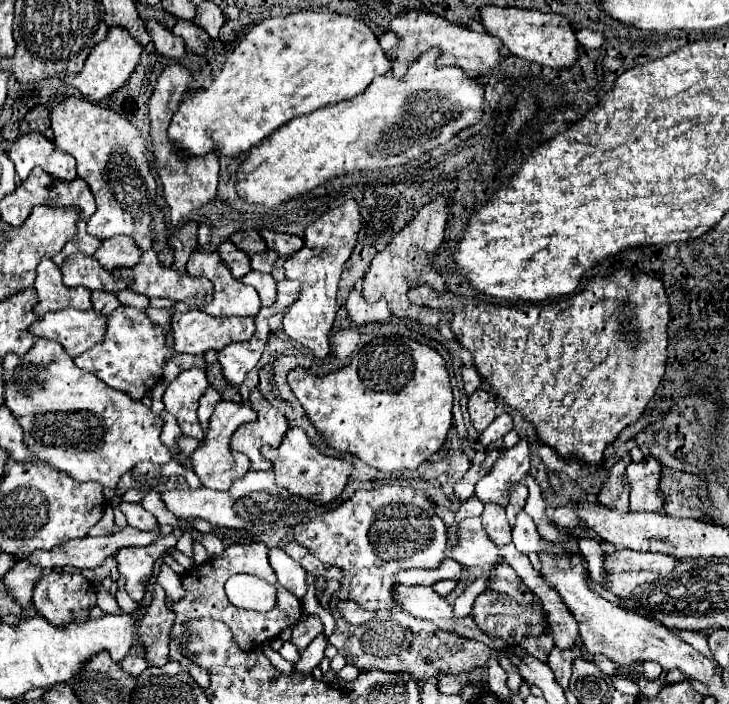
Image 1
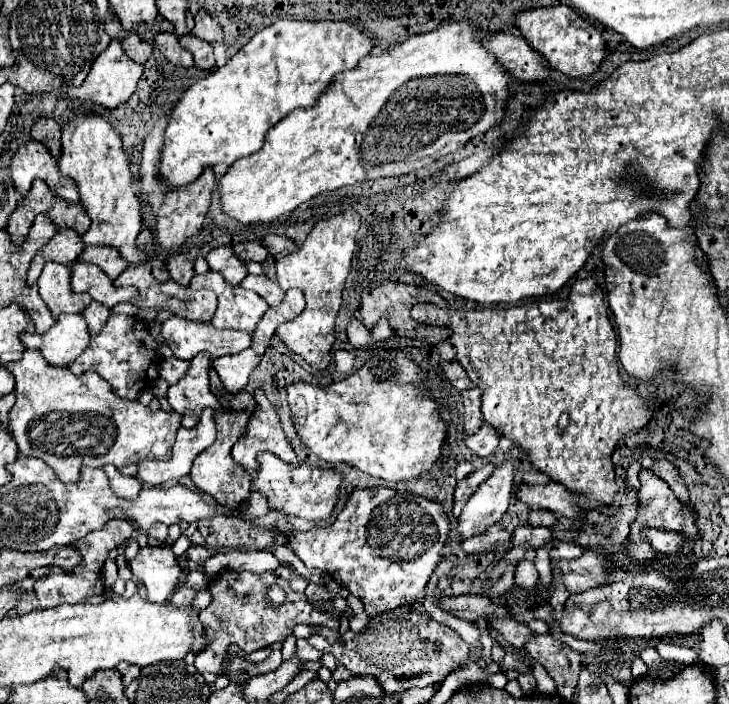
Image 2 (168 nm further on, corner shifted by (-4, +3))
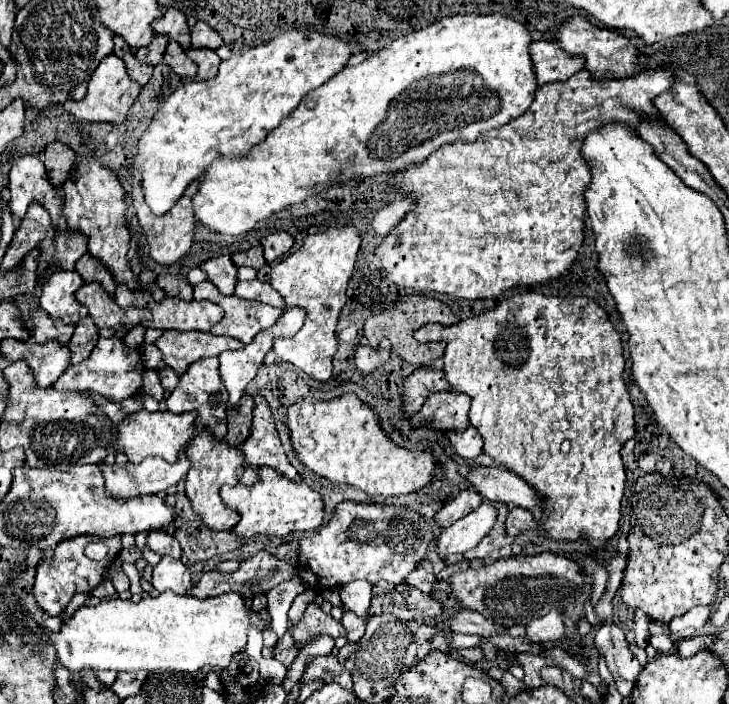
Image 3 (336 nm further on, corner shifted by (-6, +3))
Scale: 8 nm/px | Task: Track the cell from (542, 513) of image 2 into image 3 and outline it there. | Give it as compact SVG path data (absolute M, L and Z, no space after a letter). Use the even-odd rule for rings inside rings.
M510 507L510 513L506 517L506 533L508 535L518 535L528 529L532 529L534 515L530 511L524 511L520 507Z

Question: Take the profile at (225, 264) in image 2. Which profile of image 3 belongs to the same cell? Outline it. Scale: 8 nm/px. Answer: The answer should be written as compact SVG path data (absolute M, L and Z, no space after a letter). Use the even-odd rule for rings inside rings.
M228 255L210 259L200 265L206 277L220 289L222 295L232 295L236 287L236 267Z

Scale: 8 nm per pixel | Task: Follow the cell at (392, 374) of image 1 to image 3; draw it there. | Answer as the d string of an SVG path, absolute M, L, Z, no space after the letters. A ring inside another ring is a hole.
M344 395L332 401L314 401L314 399L298 399L288 409L288 427L290 439L296 453L296 459L306 465L312 473L326 477L332 483L346 483L352 487L362 489L364 493L388 499L398 495L408 495L420 491L424 485L430 483L430 475L434 469L434 457L430 451L406 451L396 447L378 425L378 415L366 407L356 395Z

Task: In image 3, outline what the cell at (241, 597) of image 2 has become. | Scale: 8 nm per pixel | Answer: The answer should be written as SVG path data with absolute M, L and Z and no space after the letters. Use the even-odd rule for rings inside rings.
M310 603L310 605L306 607L302 621L294 627L292 637L295 643L298 643L298 649L302 649L302 647L306 647L312 639L316 639L316 637L320 637L320 635L330 635L332 639L338 639L338 637L344 637L346 631L344 631L342 623L334 621L328 613L324 613L324 611L320 609L320 605Z

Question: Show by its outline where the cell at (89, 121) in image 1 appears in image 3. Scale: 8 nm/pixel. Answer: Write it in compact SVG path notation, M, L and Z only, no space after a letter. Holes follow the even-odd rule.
M82 159L74 171L76 181L64 183L64 217L70 231L80 231L88 237L88 253L98 259L114 277L116 283L128 285L132 291L140 285L128 265L126 253L130 243L130 233L126 225L126 201L124 189L118 183L114 171L104 169L94 159Z

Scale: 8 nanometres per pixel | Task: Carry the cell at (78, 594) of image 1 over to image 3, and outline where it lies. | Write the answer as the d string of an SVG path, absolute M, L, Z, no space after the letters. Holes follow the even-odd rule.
M114 536L107 539L109 553L104 561L90 561L86 559L84 550L86 547L86 537L72 537L62 541L52 553L46 553L46 557L40 561L36 567L36 583L32 587L32 593L38 601L38 605L48 613L48 615L62 615L66 605L76 593L90 593L100 585L100 581L106 577L106 571L112 563L112 557L119 555L122 545L120 545L120 536Z

